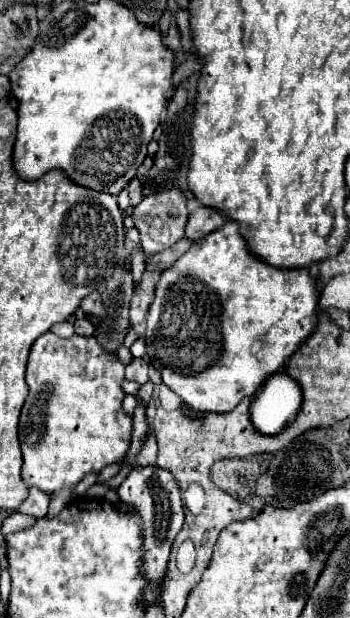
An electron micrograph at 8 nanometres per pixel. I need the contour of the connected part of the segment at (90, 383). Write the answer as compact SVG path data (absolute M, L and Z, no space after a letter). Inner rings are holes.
M51 331L43 333L31 347L29 353L29 361L27 361L27 385L29 385L29 395L25 399L25 405L21 409L21 419L19 419L19 441L21 441L21 451L23 451L23 469L21 469L21 477L29 487L37 487L43 493L55 493L59 489L73 489L85 475L89 473L99 473L101 469L105 469L107 465L113 465L121 459L125 459L127 449L131 445L131 435L133 435L133 417L127 415L123 411L123 389L121 383L125 379L125 365L121 363L121 359L115 353L105 351L103 347L99 347L99 341L91 335L91 337L81 337L81 335L73 335L69 339L61 339L57 335L53 335Z

